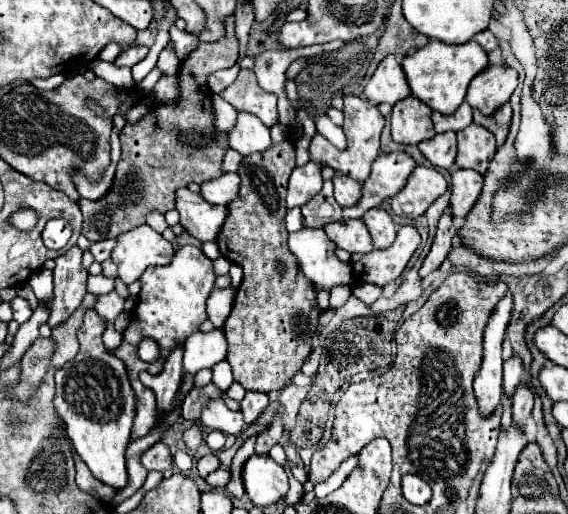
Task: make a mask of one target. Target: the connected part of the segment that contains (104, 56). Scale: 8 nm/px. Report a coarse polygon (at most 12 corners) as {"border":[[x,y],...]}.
{"border":[[111,42],[102,49],[98,57],[112,63],[120,53],[120,46]]}

